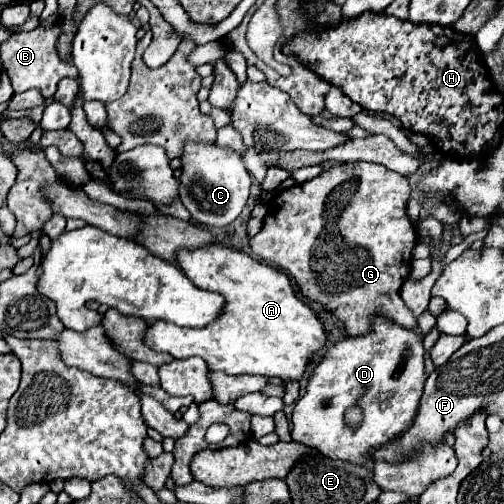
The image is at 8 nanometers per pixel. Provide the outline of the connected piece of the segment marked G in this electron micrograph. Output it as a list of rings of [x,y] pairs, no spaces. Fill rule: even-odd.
[[[344,162],[326,168],[310,182],[296,184],[280,190],[268,202],[268,214],[262,230],[250,238],[252,252],[286,274],[296,278],[300,292],[310,300],[316,300],[336,314],[350,336],[370,334],[374,316],[384,316],[390,322],[422,334],[414,312],[400,298],[400,288],[410,276],[412,250],[418,244],[414,224],[406,214],[406,202],[410,198],[408,180],[374,162]]]

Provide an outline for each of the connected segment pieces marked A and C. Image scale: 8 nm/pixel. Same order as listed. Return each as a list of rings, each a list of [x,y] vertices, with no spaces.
[[[222,244],[192,252],[182,250],[178,252],[178,264],[198,288],[220,292],[226,298],[226,308],[218,322],[212,322],[202,330],[154,322],[146,332],[146,344],[150,348],[168,352],[176,360],[200,356],[212,370],[232,376],[260,374],[270,378],[278,376],[282,380],[300,380],[310,358],[326,346],[328,334],[324,322],[294,294],[284,272]]]
[[[186,144],[182,154],[182,204],[190,210],[192,218],[202,226],[228,226],[232,224],[242,208],[246,206],[250,194],[250,174],[244,168],[240,155],[232,150],[220,148],[216,144]]]

